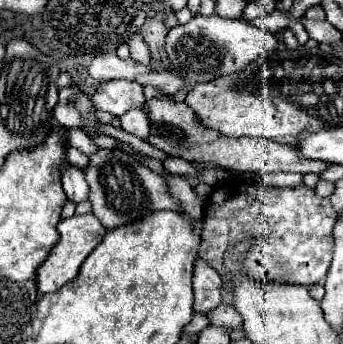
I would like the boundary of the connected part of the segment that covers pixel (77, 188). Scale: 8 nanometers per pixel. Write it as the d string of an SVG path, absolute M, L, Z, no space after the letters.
M73 165L63 167L63 189L67 193L67 199L73 203L81 203L89 199L89 185L85 181L85 175L81 169Z

